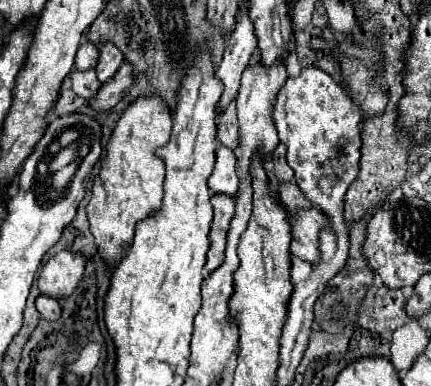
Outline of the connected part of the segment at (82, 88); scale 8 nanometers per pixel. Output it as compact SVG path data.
M72 71L70 81L72 81L72 91L84 99L94 97L94 93L100 87L100 81L96 81L94 71Z

